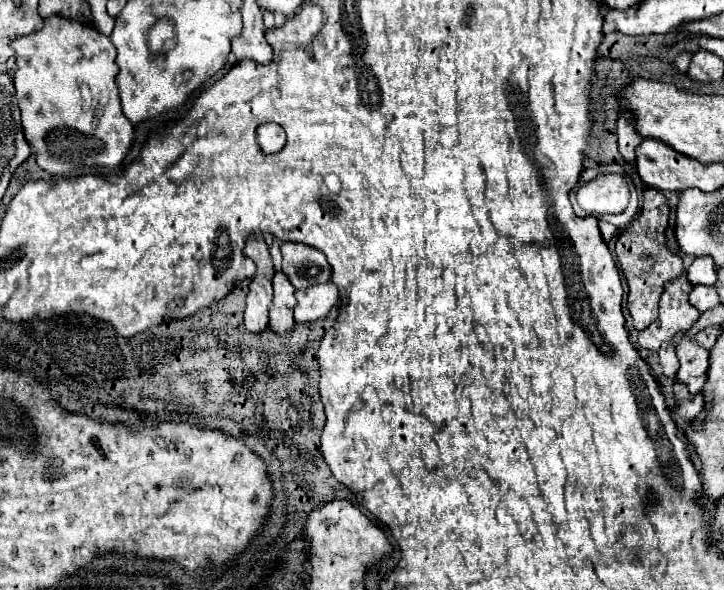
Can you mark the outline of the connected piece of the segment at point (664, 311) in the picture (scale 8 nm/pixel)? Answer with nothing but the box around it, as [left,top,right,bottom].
[638,276,702,350]

